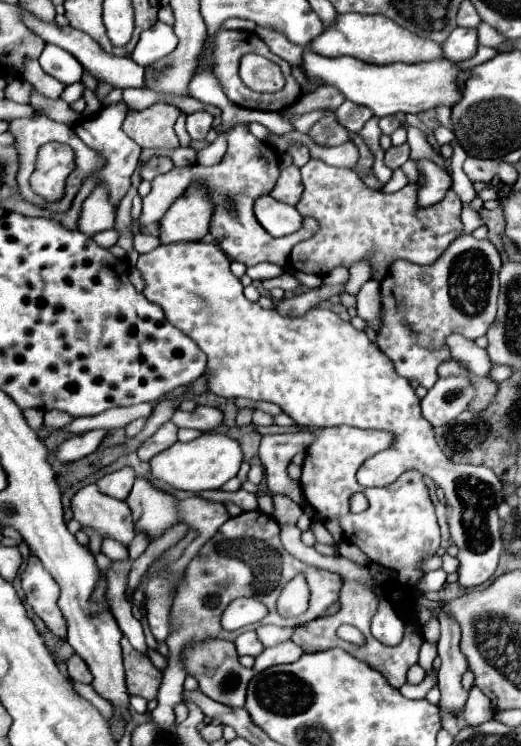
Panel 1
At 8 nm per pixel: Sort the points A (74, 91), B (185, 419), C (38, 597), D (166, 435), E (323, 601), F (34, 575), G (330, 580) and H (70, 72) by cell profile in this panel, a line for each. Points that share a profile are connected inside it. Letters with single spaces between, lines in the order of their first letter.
A
B
C F
D
E G
H

